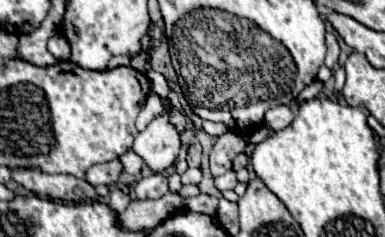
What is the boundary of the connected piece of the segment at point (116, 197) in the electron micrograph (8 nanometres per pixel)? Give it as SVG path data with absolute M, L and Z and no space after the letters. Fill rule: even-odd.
M113 189L113 191L111 191L111 199L109 199L109 207L111 207L113 211L121 213L121 211L127 209L129 201L131 201L129 195L125 195L121 189Z

